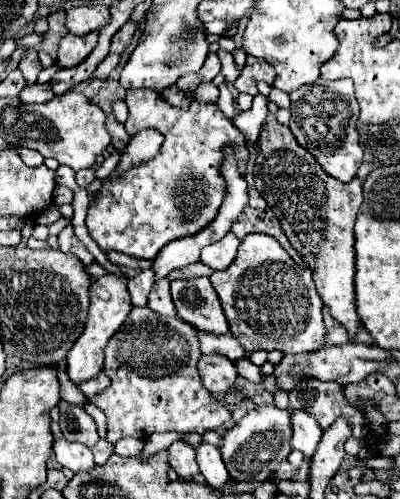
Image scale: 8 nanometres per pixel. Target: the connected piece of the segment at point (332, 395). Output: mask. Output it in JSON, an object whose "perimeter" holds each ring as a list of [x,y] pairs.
{"perimeter":[[[301,378],[295,388],[289,392],[289,406],[293,410],[305,410],[309,412],[317,422],[319,426],[323,426],[323,430],[327,430],[333,420],[337,416],[345,416],[349,422],[351,422],[351,428],[353,428],[353,436],[357,440],[361,440],[365,434],[367,434],[367,426],[365,426],[365,418],[361,412],[357,412],[345,398],[343,394],[343,386],[337,384],[337,382],[323,382],[323,380],[317,380],[317,378]]]}

